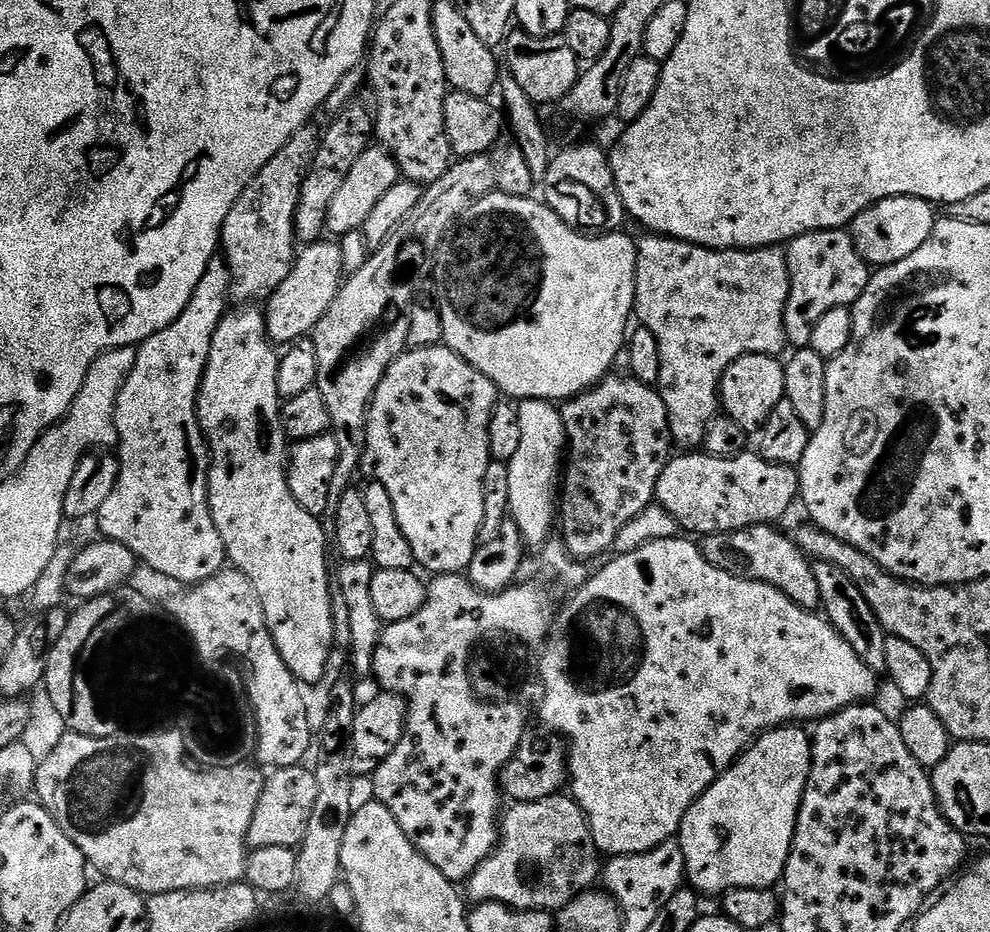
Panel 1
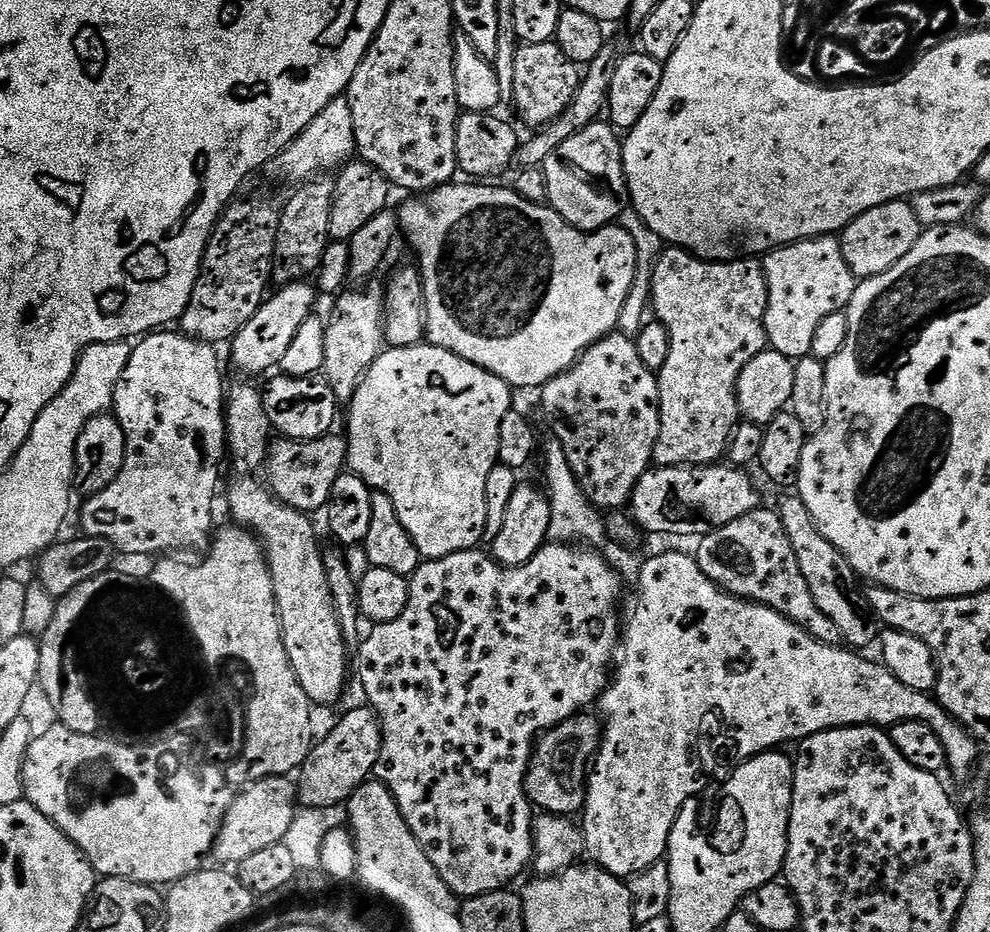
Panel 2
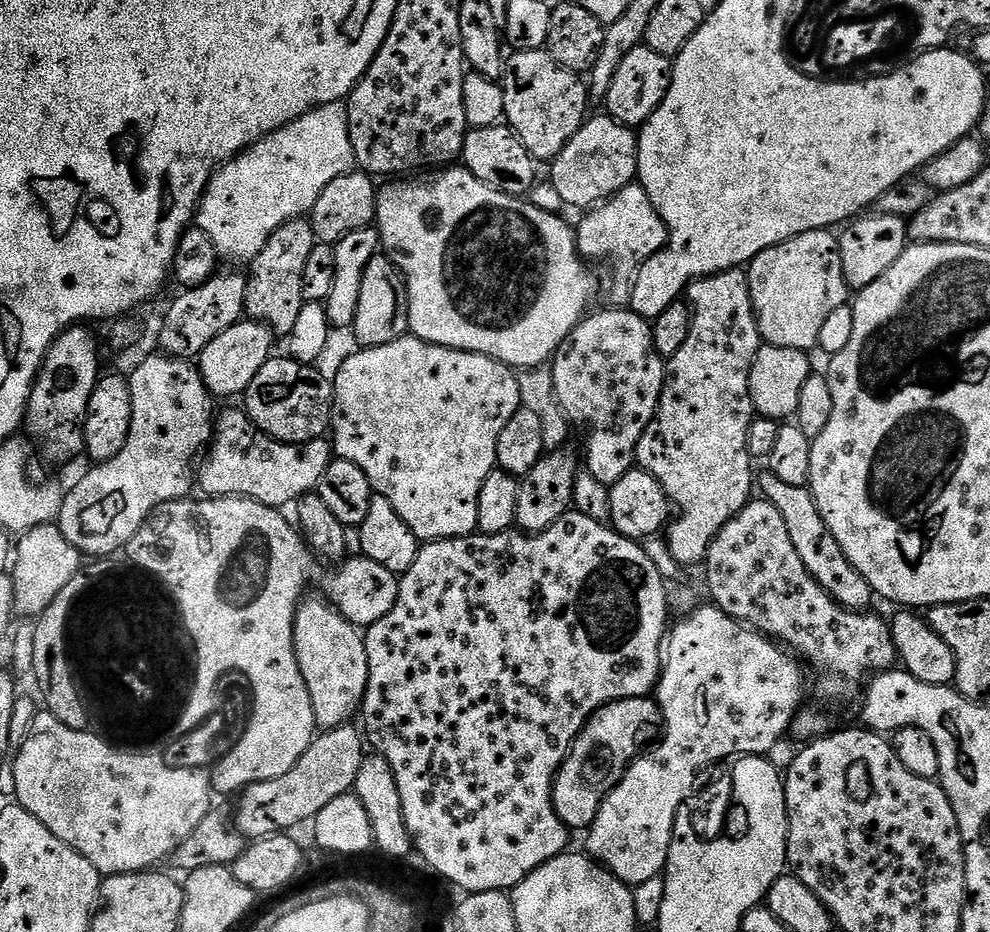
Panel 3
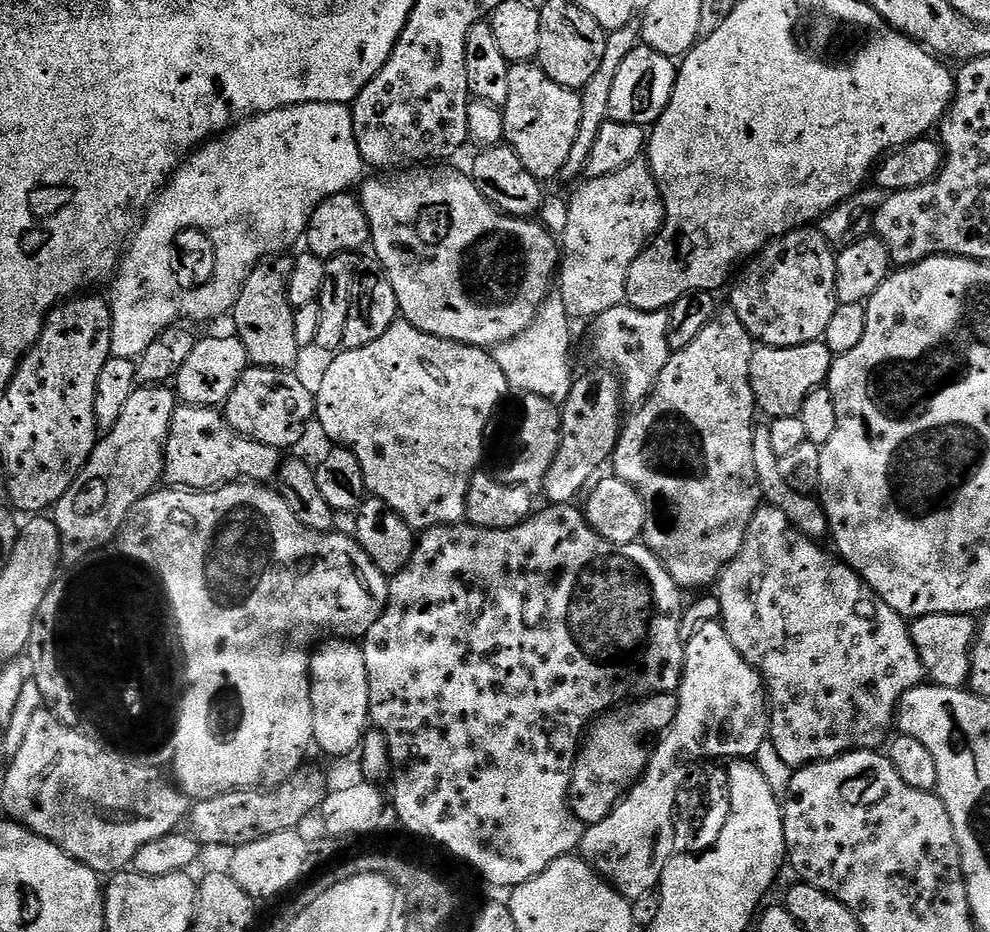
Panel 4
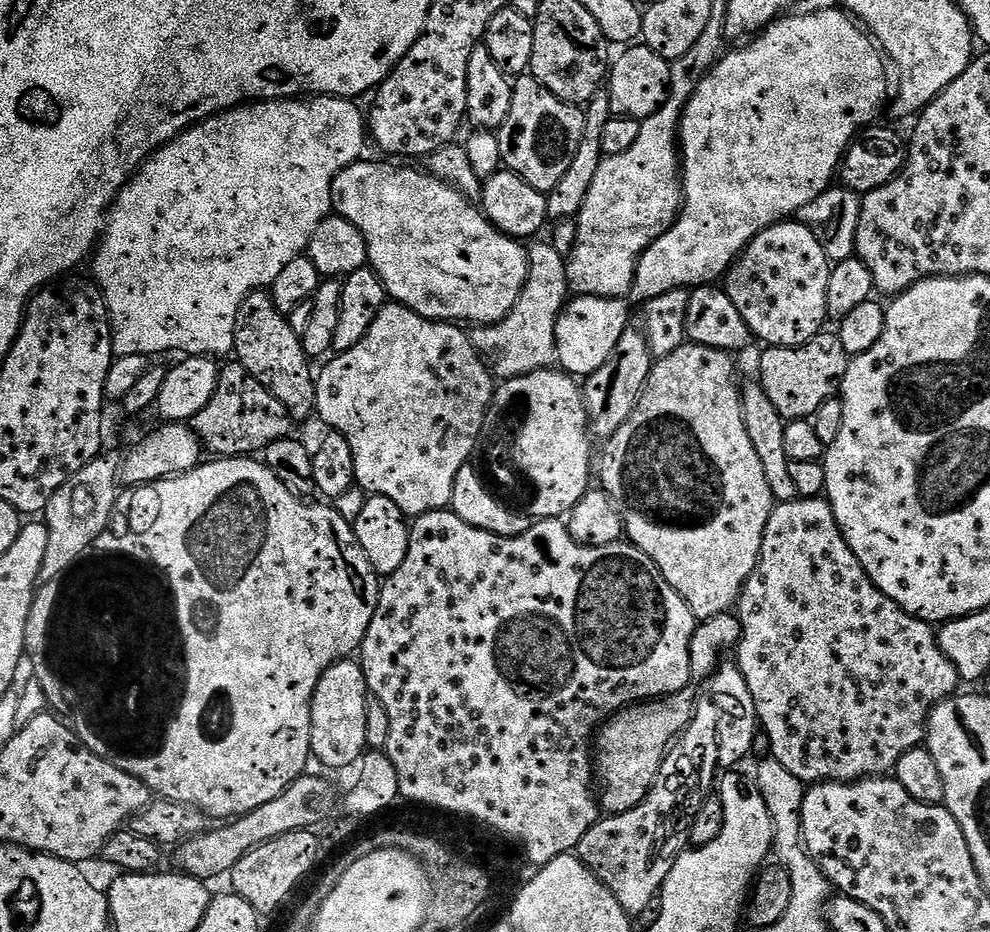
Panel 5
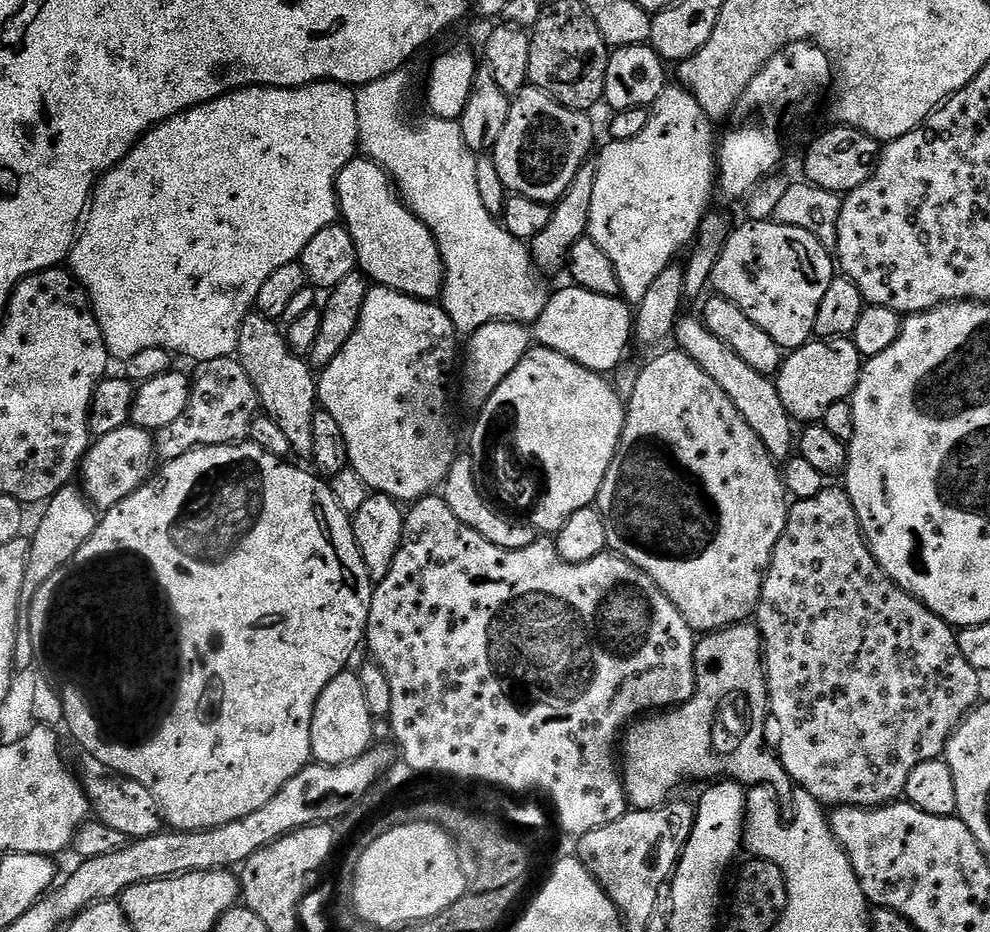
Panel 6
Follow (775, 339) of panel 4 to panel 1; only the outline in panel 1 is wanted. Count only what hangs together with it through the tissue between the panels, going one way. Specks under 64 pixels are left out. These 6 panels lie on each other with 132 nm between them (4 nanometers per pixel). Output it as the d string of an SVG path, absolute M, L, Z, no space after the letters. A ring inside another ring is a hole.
M838 228L825 232L807 232L786 245L790 292L784 310L784 330L793 349L811 345L814 326L822 314L856 303L868 285L870 265L858 254L851 235Z

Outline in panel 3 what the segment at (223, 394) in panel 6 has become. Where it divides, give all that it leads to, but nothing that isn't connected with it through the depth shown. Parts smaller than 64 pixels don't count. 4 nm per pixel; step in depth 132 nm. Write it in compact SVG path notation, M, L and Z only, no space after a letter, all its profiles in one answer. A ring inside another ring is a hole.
M270 358L258 374L254 374L254 382L242 393L243 411L248 413L253 424L261 428L270 438L282 441L283 444L305 444L311 440L319 440L329 431L332 423L332 385L333 381L328 380L319 372L319 367L310 364L299 364L297 360L283 358L276 360Z

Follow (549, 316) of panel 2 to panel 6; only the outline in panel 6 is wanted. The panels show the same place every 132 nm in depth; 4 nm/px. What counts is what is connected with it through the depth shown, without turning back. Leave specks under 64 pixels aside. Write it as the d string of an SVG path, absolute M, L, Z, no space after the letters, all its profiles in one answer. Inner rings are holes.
M368 184L357 194L356 200L350 189L339 189L339 215L350 238L354 238L354 246L358 250L359 271L363 272L373 285L413 296L415 300L439 301L444 290L444 263L434 234L410 211L408 205L401 201L395 187L387 187L375 188L374 185Z

